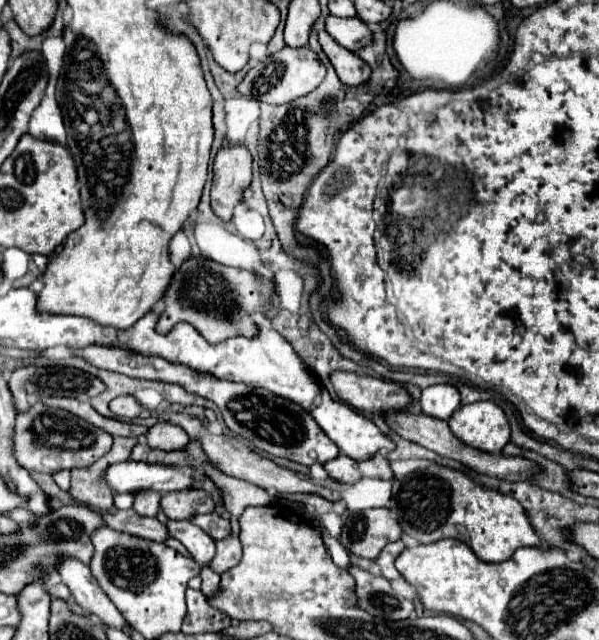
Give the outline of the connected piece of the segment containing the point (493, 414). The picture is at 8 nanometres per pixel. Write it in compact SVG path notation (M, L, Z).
M473 402L459 406L449 418L451 432L467 446L499 454L509 442L509 422L495 402Z

